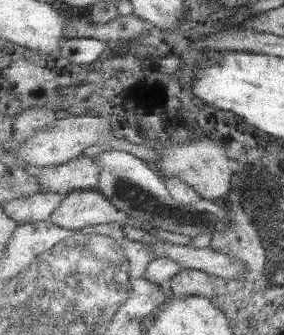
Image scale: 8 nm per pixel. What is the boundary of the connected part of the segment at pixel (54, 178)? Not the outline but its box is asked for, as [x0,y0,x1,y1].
[39,155,102,194]

